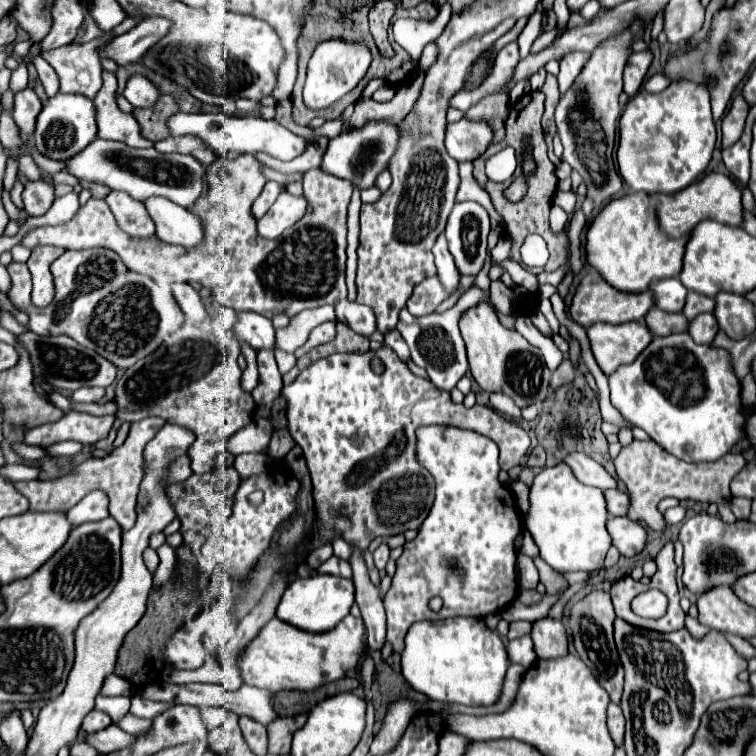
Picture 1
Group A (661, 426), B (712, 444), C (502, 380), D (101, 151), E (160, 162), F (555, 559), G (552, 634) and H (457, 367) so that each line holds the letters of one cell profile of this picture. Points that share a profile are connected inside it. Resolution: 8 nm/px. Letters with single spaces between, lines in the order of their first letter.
A B
C
D E
F
G
H

